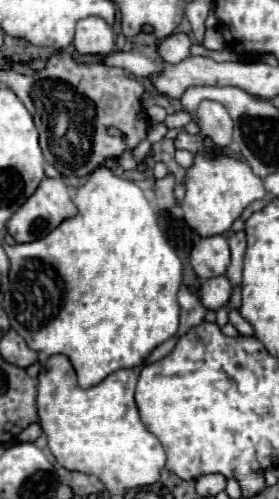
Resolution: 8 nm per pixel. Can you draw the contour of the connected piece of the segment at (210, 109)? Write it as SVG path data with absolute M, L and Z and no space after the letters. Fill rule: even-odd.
M202 101L196 111L196 123L200 133L210 137L216 145L232 143L232 119L222 103Z

